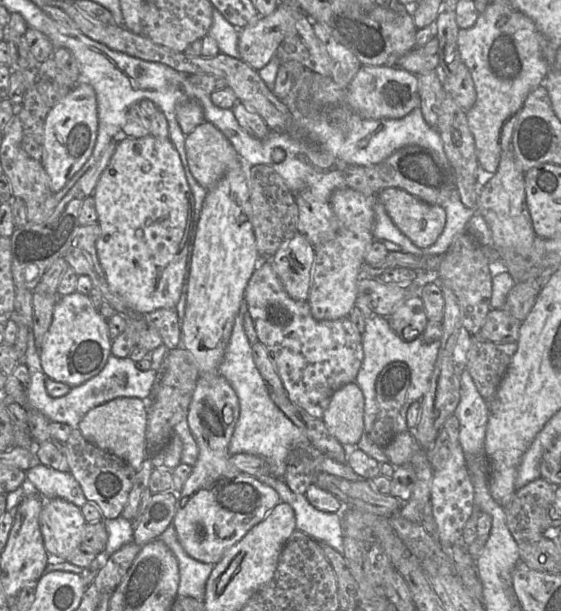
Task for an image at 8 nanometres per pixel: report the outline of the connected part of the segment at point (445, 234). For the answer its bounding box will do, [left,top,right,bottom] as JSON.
[422,186,477,255]

